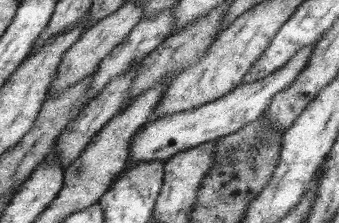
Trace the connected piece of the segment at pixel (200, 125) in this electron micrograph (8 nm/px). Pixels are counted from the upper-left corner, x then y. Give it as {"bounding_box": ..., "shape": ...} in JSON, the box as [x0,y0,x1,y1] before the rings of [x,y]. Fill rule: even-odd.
{"bounding_box":[129,43,316,162],"shape":[[[312,43],[300,49],[287,65],[274,71],[271,75],[237,86],[229,94],[222,95],[214,102],[206,103],[197,109],[168,115],[147,123],[129,142],[129,157],[131,162],[149,162],[151,160],[167,161],[175,154],[199,146],[201,143],[217,140],[218,138],[236,133],[239,129],[249,126],[256,119],[264,115],[271,98],[286,87],[299,75],[299,72],[307,65],[308,57],[316,43]]]}

